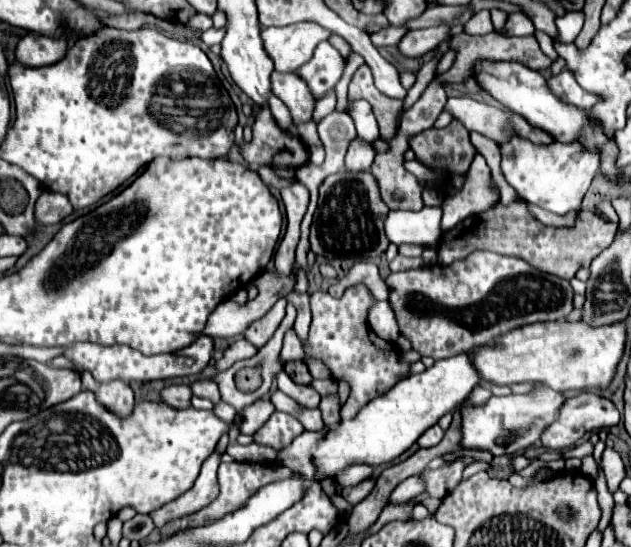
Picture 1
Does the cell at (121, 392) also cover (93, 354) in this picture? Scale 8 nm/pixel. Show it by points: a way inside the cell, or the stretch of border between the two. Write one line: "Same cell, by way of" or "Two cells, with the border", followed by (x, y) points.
Two cells, with the border (81, 374), (85, 370), (88, 370), (98, 381), (108, 382), (112, 379), (121, 379), (122, 381), (127, 381), (129, 384), (131, 384)

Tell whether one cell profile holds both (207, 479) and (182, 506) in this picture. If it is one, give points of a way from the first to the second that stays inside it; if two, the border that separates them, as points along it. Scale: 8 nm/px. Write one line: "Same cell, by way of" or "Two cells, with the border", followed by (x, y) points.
Same cell, by way of (198, 498)

